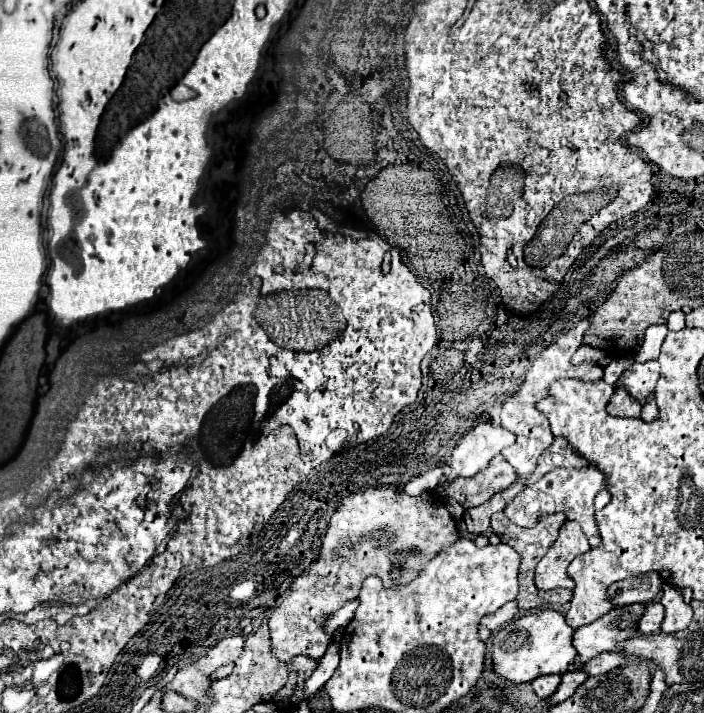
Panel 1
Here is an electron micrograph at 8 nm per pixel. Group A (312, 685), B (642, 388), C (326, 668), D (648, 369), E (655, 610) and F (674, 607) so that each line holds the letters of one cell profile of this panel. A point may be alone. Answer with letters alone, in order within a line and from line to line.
A C
B D
E
F

